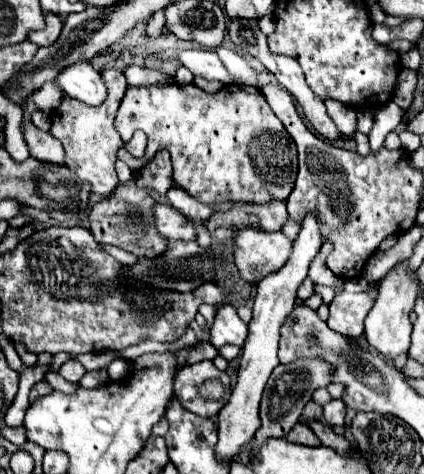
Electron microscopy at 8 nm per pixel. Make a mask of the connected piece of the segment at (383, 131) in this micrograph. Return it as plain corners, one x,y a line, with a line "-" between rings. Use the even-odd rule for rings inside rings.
394,102
384,104
384,106
376,112
376,116
374,116
374,128
372,128
372,132
368,134
371,145
374,146
375,141
378,142
377,139
381,138
381,146
383,144
383,138
385,141
386,134
392,132
392,130
402,122
402,118
404,118
404,110
402,110
400,106
396,106

